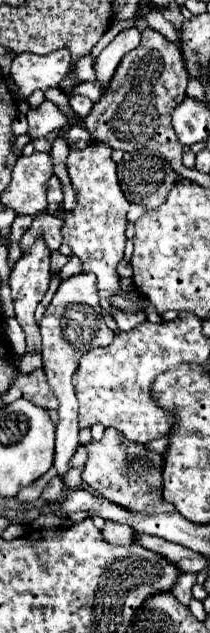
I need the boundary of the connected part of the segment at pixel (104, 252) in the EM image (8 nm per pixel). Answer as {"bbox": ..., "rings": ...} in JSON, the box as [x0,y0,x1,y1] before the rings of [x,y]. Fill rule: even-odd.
{"bbox":[59,144,131,292],"rings":[[[89,144],[85,150],[71,150],[67,158],[67,170],[77,192],[77,208],[69,214],[59,212],[59,216],[65,220],[61,230],[63,242],[69,244],[73,254],[81,258],[83,270],[97,276],[97,290],[121,292],[117,264],[123,260],[127,226],[125,216],[131,204],[119,188],[115,162],[111,160],[111,148],[105,144]]]}

